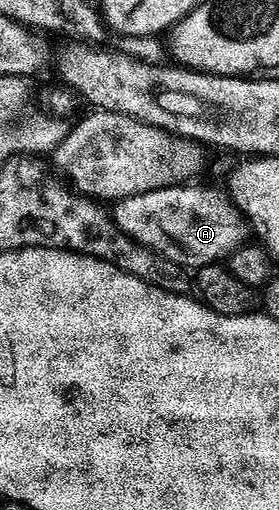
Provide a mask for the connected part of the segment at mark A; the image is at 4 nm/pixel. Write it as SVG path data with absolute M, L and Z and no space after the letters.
M194 184L163 187L121 198L113 208L115 222L127 236L189 270L226 261L248 241L248 219L228 191Z

